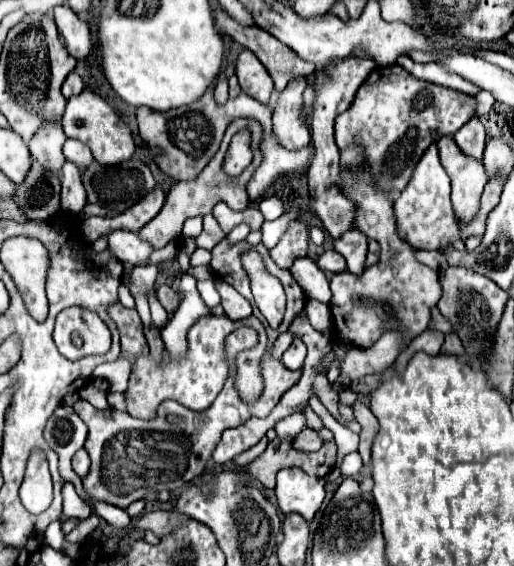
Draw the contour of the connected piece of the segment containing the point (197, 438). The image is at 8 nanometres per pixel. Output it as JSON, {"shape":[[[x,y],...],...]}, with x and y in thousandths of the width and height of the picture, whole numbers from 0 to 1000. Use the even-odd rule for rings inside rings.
{"shape":[[[463,581],[444,592],[438,602],[438,631],[447,648],[444,673],[420,708],[401,726],[374,726],[342,708],[315,708],[307,719],[307,733],[292,744],[261,740],[249,730],[226,726],[218,719],[195,726],[179,719],[171,708],[152,705],[144,712],[144,726],[163,740],[171,754],[167,797],[179,811],[179,825],[171,843],[163,843],[167,867],[191,882],[218,889],[226,896],[245,899],[257,885],[280,882],[307,867],[342,867],[354,857],[370,853],[377,843],[393,839],[401,818],[412,811],[412,797],[424,786],[424,776],[440,754],[463,754],[479,747],[486,737],[518,737],[545,708],[545,701],[580,677],[584,655],[560,655],[545,638],[529,634],[521,613],[506,638],[506,659],[514,670],[514,691],[506,705],[494,712],[475,712],[455,684],[459,652],[453,650],[455,631],[471,617],[486,617],[498,610],[498,585]],[[323,733],[346,733],[354,744],[327,747]]]}

